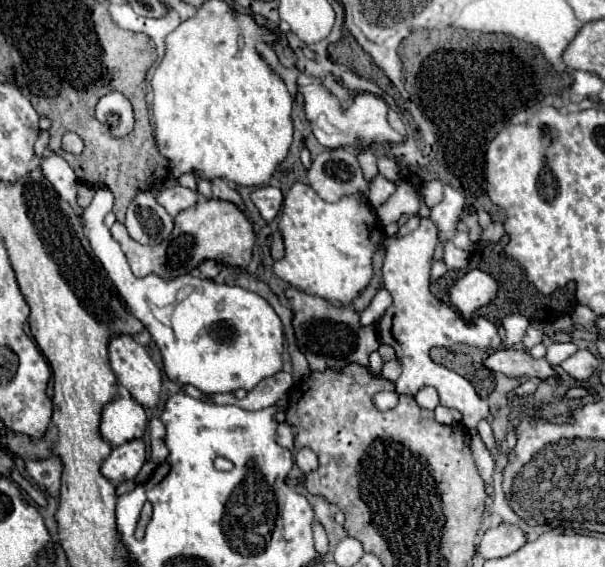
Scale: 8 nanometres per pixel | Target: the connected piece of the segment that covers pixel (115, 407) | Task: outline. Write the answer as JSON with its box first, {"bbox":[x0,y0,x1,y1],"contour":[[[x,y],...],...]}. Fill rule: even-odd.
{"bbox":[99,397,147,447],"contour":[[[115,397],[101,411],[99,433],[111,447],[143,437],[147,429],[145,409],[133,397]]]}

